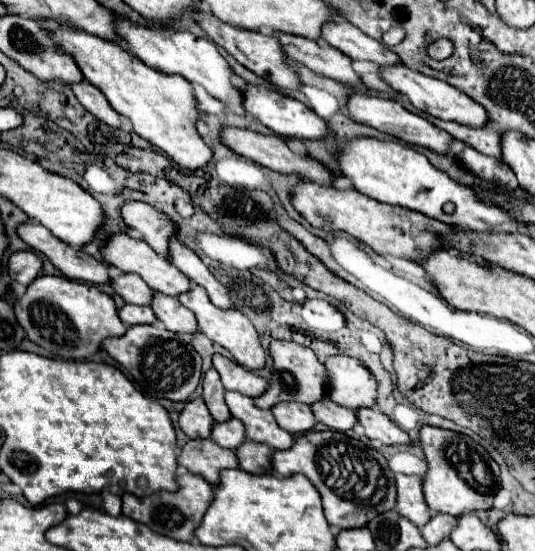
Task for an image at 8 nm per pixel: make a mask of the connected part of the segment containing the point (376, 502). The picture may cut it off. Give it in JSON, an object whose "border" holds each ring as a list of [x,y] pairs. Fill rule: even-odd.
{"border":[[[307,431],[299,435],[289,449],[273,451],[271,469],[279,477],[303,473],[315,489],[319,489],[323,511],[331,527],[353,529],[365,527],[369,519],[395,509],[395,477],[387,467],[387,459],[377,449],[347,437],[341,431]]]}

